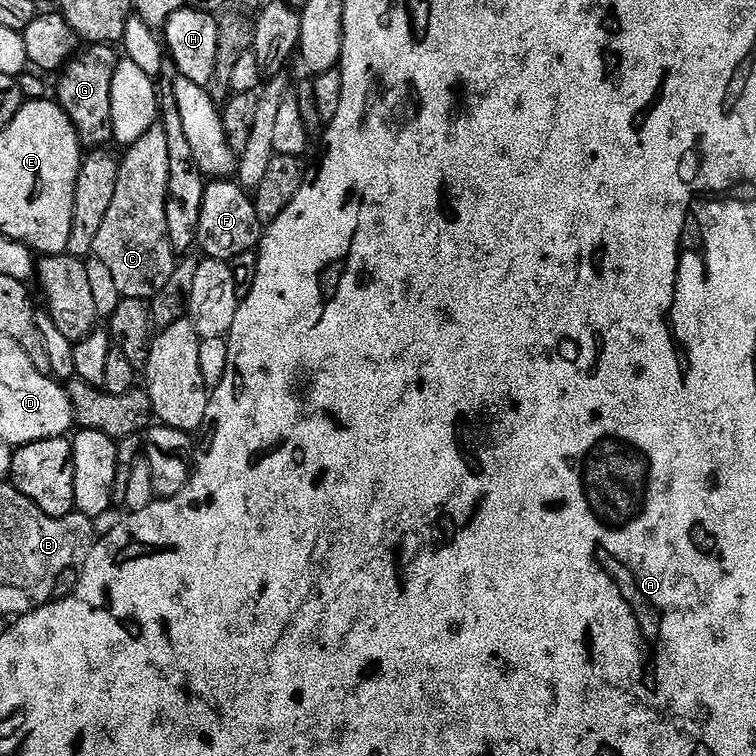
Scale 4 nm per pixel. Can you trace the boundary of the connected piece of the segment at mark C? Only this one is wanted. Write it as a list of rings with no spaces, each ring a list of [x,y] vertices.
[[[164,125],[151,126],[124,153],[118,186],[114,186],[114,203],[98,229],[98,238],[94,238],[94,256],[110,270],[123,299],[151,301],[166,286],[178,263],[166,226],[170,149],[166,147]]]

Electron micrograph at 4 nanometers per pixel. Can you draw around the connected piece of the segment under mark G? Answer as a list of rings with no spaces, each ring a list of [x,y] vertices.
[[[94,44],[85,49],[85,52],[84,49],[77,51],[59,73],[60,81],[54,84],[54,99],[76,127],[81,145],[96,150],[113,143],[110,84],[113,81],[118,54],[111,44]]]

